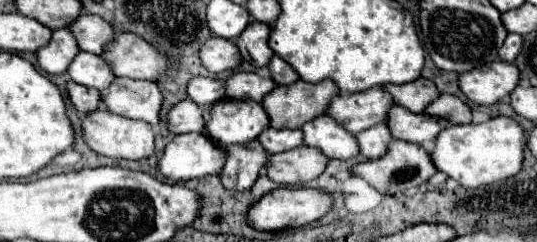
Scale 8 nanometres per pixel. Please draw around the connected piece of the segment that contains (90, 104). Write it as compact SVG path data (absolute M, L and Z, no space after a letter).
M72 80L66 82L66 94L70 98L70 102L74 104L74 108L80 112L80 114L86 114L86 112L92 112L100 106L100 92L94 90L94 88L86 88L86 86L80 86Z

